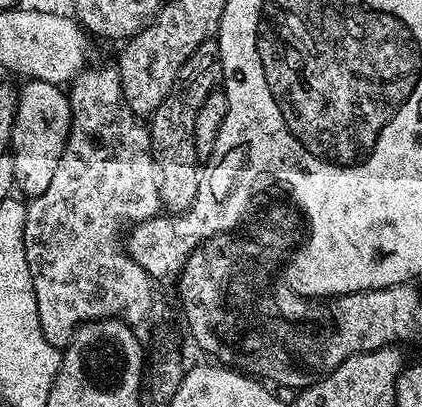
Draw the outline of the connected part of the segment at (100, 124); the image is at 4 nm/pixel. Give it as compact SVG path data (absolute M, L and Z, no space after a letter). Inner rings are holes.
M87 67L69 82L68 96L70 98L70 133L66 137L66 146L56 163L56 172L52 175L52 183L48 183L48 188L44 190L44 195L33 198L27 204L26 218L24 219L24 251L26 252L26 262L28 271L32 275L32 287L36 295L36 311L38 312L38 322L44 331L44 339L48 343L64 347L72 339L72 335L80 326L87 321L100 321L103 319L121 319L127 325L137 326L137 321L142 321L150 313L150 308L154 305L155 282L140 267L140 263L128 256L124 251L124 234L131 227L140 224L141 221L150 221L153 217L159 216L163 212L161 201L161 183L158 175L157 161L153 157L150 146L149 128L136 116L130 108L126 106L126 101L122 97L122 83L118 80L117 68L93 69Z

